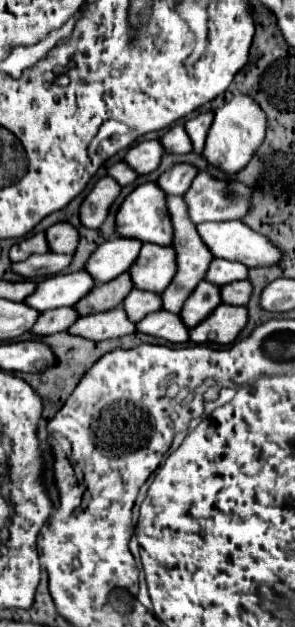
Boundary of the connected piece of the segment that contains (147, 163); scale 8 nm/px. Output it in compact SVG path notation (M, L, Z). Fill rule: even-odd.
M145 140L127 152L125 162L133 164L133 168L137 168L139 174L149 174L159 166L163 154L165 148L161 140Z

